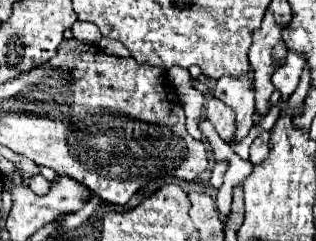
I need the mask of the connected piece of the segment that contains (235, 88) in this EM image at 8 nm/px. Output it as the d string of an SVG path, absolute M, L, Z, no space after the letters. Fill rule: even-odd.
M252 71L242 79L222 77L216 81L214 95L224 101L236 113L236 129L234 129L234 143L240 143L250 127L254 115L254 89L252 89Z

